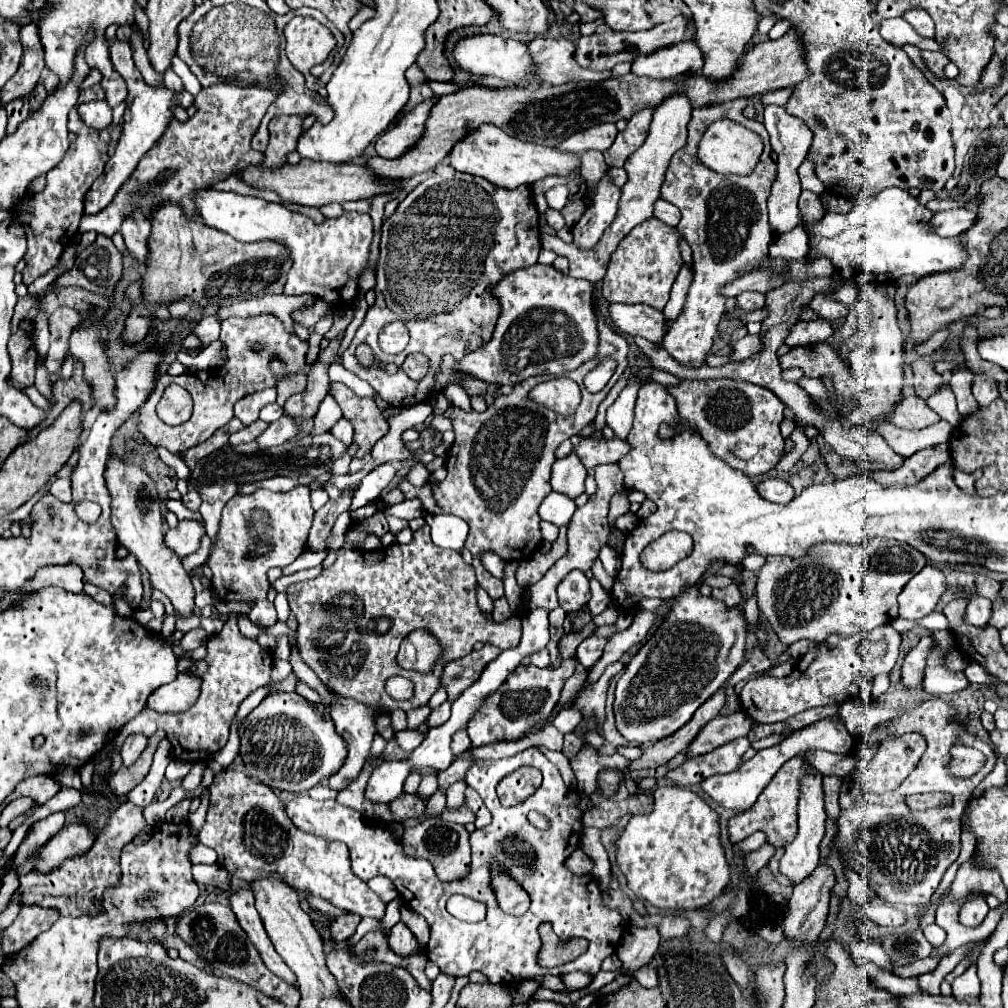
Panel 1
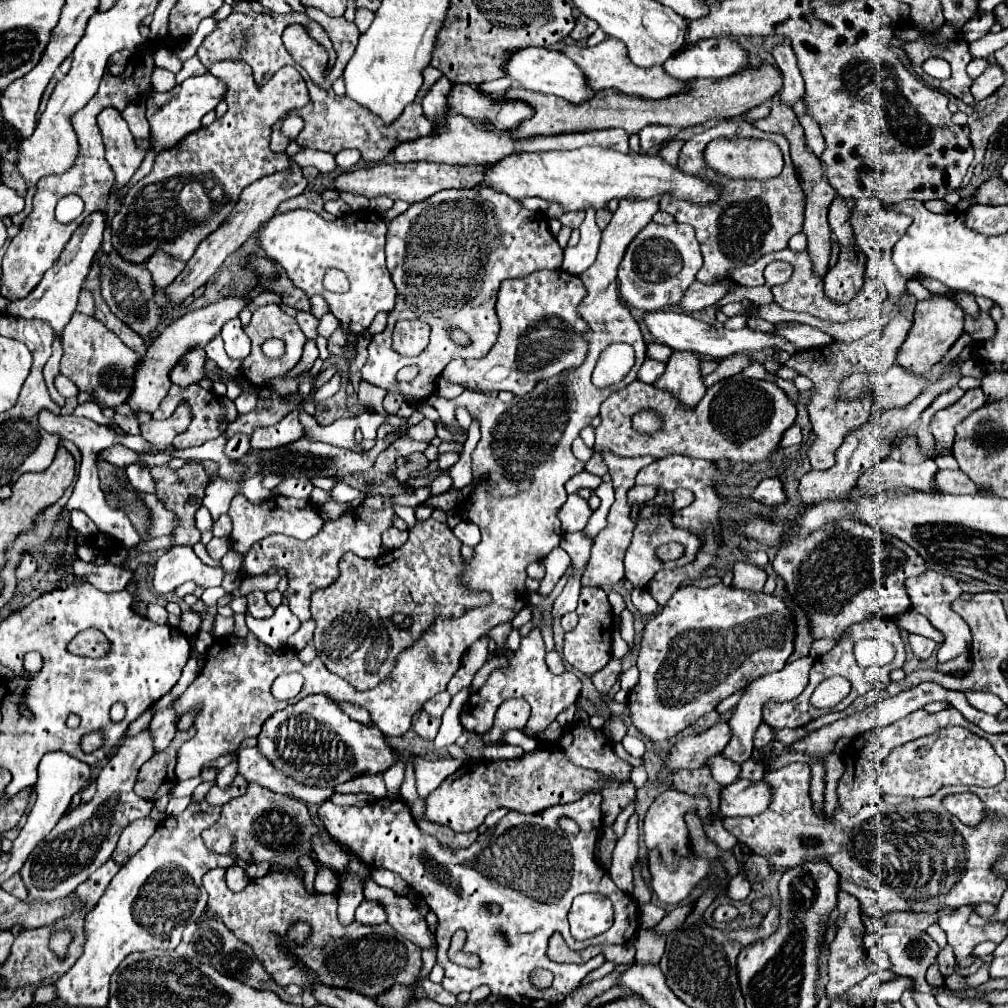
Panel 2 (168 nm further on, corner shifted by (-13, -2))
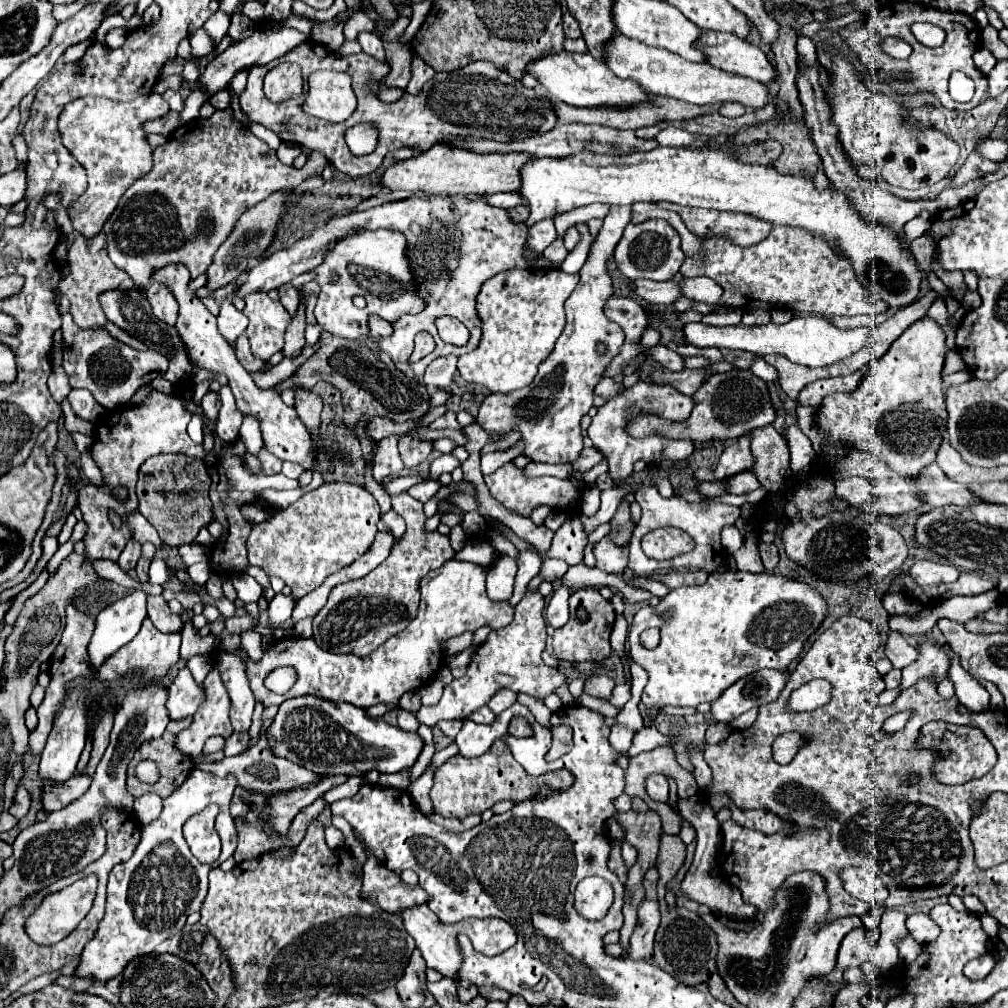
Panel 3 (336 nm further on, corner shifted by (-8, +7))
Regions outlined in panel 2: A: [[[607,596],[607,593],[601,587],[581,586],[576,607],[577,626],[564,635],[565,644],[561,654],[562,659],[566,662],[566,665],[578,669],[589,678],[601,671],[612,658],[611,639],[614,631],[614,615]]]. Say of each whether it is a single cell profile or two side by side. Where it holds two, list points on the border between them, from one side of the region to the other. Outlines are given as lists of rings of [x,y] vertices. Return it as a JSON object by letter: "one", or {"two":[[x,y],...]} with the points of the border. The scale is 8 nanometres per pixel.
{"A":"one"}

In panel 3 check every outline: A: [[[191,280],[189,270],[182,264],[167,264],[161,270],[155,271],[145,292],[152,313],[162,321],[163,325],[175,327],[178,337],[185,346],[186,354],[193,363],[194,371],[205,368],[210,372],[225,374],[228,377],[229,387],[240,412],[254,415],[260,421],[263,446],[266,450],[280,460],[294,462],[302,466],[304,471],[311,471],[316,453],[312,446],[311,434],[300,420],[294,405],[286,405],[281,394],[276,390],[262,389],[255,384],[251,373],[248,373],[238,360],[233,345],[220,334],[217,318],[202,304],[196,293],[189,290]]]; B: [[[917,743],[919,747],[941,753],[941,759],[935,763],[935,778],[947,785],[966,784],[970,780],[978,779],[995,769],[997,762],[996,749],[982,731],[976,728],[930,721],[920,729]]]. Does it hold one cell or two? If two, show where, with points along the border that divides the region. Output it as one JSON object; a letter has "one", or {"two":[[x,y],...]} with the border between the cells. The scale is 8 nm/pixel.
{"A":{"two":[[152,280],[164,284],[175,299],[178,306],[175,326]]},"B":"one"}

